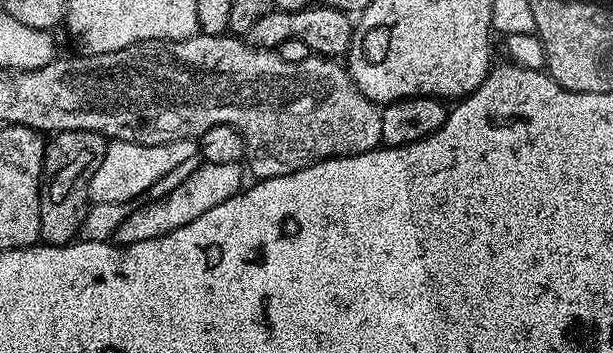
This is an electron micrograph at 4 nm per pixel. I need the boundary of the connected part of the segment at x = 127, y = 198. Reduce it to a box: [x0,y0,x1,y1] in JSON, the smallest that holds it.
[89,140,198,203]

